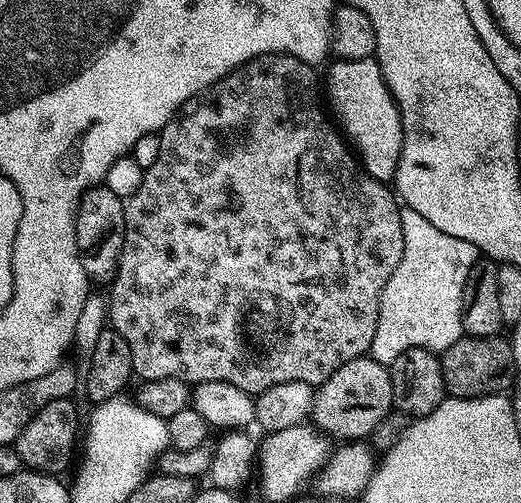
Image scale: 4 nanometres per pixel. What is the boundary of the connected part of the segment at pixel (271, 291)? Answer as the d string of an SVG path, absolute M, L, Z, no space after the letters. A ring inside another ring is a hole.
M261 54L252 60L248 60L242 66L237 66L230 73L225 74L219 82L208 87L207 90L195 94L193 98L189 98L183 104L180 113L160 131L159 155L156 162L151 167L143 169L140 188L136 188L134 195L125 199L124 202L126 208L124 212L124 244L122 245L122 254L118 258L118 269L114 271L112 281L109 283L109 285L111 284L110 290L108 289L109 325L116 332L120 332L120 336L124 336L124 341L128 343L128 352L132 352L134 373L139 379L142 377L141 381L143 383L168 380L169 378L184 380L191 384L220 380L224 384L236 384L236 388L257 396L276 384L288 384L289 382L303 382L317 388L321 386L324 380L328 380L328 376L332 376L332 372L336 372L344 364L369 355L370 345L373 342L373 337L376 336L381 294L384 292L385 285L388 284L389 278L395 272L397 265L400 264L401 254L404 252L404 228L401 227L402 211L399 199L392 193L391 187L387 183L378 182L366 173L360 165L359 159L352 153L347 139L339 133L333 121L330 123L326 119L325 112L318 107L320 82L319 79L318 82L314 79L314 74L316 74L315 67L304 64L299 58L291 54Z

